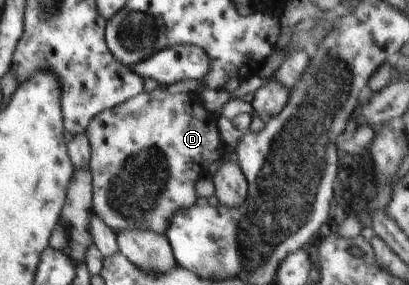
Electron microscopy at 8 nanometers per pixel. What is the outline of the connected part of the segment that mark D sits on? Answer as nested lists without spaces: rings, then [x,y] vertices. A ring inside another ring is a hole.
[[[159,87],[150,93],[139,93],[92,117],[85,133],[91,147],[92,211],[116,235],[126,229],[150,229],[165,235],[176,211],[199,202],[194,189],[198,179],[225,154],[225,145],[218,131],[218,115],[204,107],[200,96],[183,92],[172,94]]]

